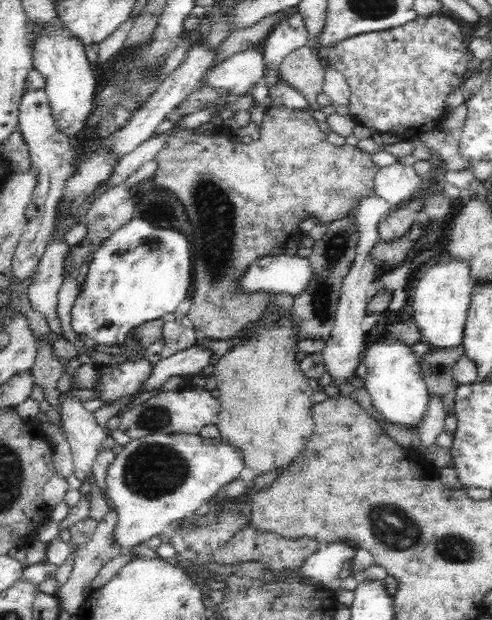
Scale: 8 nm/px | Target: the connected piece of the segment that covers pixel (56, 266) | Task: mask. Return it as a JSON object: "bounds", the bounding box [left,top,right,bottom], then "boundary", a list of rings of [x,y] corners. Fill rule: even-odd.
{"bounds":[28,238,71,338],"boundary":[[[58,238],[50,240],[40,260],[38,272],[31,278],[28,299],[36,312],[44,315],[50,326],[51,337],[60,338],[61,325],[57,312],[57,296],[64,280],[65,261],[71,247]]]}

